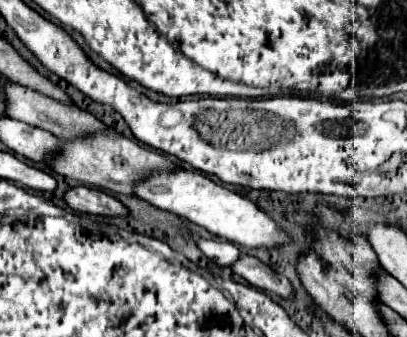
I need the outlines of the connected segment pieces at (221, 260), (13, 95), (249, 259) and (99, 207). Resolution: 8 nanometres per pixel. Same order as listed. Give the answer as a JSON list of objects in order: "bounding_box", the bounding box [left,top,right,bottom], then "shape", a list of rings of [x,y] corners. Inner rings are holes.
[{"bounding_box":[196,238,240,266],"shape":[[[196,238],[196,246],[200,248],[200,252],[204,256],[208,256],[212,262],[220,264],[220,266],[230,266],[238,256],[240,250],[236,244],[228,242],[228,240],[218,240],[218,238]]]},{"bounding_box":[2,80,104,138],"shape":[[[8,80],[8,82],[4,82],[2,92],[4,92],[4,98],[6,98],[4,104],[6,104],[6,114],[8,116],[24,120],[32,126],[40,126],[40,128],[52,132],[58,138],[78,138],[78,136],[84,136],[88,132],[104,128],[104,124],[98,118],[94,118],[90,112],[80,110],[74,104],[62,104],[60,100],[44,96],[42,92],[36,92],[34,88],[28,88],[24,84],[16,84],[16,82]]]},{"bounding_box":[230,254,294,298],"shape":[[[242,254],[240,260],[236,260],[236,264],[232,264],[230,268],[232,268],[234,274],[242,276],[254,288],[260,288],[264,292],[278,294],[278,296],[284,296],[284,298],[290,298],[292,292],[294,292],[292,290],[292,284],[286,280],[286,276],[276,274],[270,266],[266,266],[264,262],[260,262],[254,256]]]},{"bounding_box":[64,186,126,216],"shape":[[[74,186],[66,190],[64,202],[76,212],[96,216],[126,216],[126,208],[114,196],[92,186]]]}]

